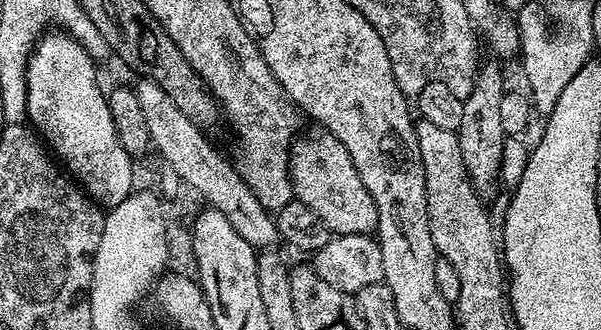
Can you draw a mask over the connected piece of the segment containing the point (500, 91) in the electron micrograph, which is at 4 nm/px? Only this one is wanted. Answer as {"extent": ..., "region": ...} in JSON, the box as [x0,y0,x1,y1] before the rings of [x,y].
{"extent":[458,58,506,194],"region":[[[488,58],[485,64],[483,61],[477,67],[474,86],[470,90],[470,94],[463,97],[462,126],[458,133],[462,146],[462,162],[466,166],[472,185],[481,194],[487,193],[487,188],[495,186],[500,166],[504,162],[506,134],[502,130],[498,105],[502,102],[506,85],[504,85],[504,76],[495,63],[499,64],[495,59]]]}

